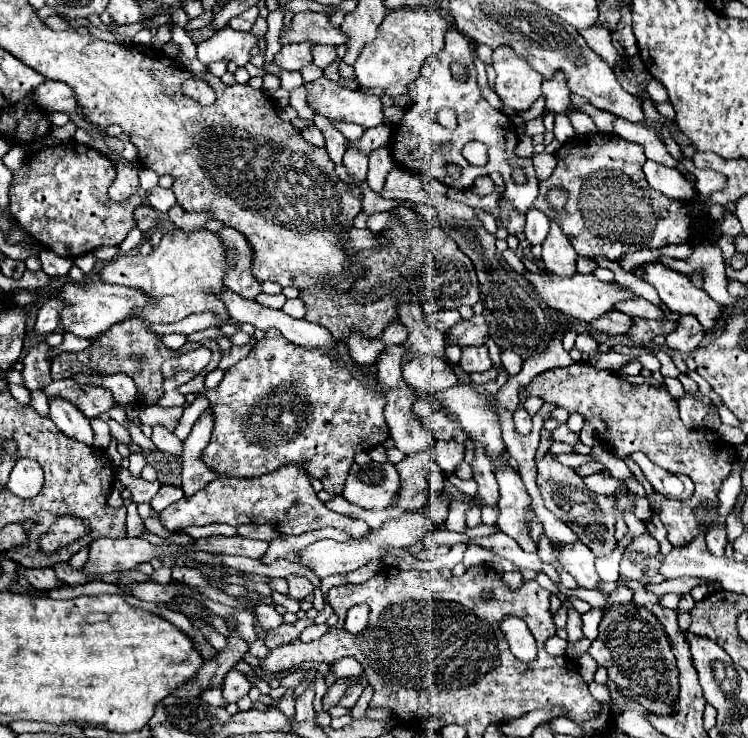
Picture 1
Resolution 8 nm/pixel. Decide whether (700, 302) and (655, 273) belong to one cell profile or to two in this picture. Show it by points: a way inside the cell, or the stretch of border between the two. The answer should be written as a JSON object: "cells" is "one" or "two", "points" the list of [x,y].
{"cells":"one","points":[[687,302],[679,296]]}

